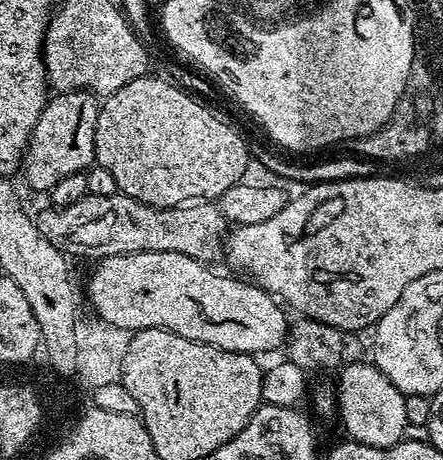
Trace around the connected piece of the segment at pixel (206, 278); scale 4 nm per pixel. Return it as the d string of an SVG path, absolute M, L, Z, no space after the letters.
M132 252L122 256L106 256L98 259L93 268L93 273L89 276L89 300L93 303L93 308L98 312L97 316L102 321L113 327L123 327L130 333L141 332L144 328L165 328L169 332L179 334L183 338L191 338L195 342L203 342L215 346L219 350L228 352L248 352L258 354L257 352L273 352L277 347L284 345L287 340L287 323L285 324L286 309L274 297L270 296L265 289L254 284L245 278L238 278L236 275L224 276L221 272L212 272L210 265L203 260L196 260L187 254L178 252Z

